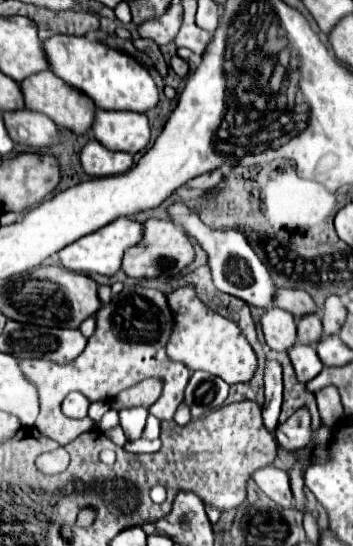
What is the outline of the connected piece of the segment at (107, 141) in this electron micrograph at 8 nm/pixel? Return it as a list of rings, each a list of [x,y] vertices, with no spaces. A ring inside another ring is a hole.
[[[98,110],[92,122],[96,140],[108,150],[136,154],[150,142],[150,126],[146,114]]]

